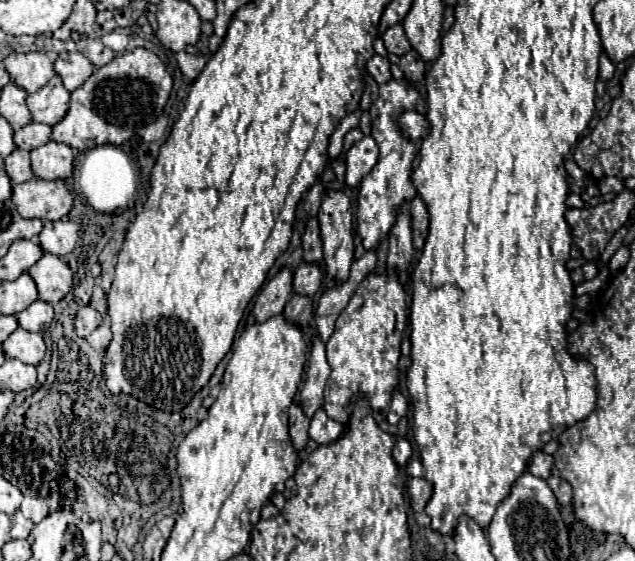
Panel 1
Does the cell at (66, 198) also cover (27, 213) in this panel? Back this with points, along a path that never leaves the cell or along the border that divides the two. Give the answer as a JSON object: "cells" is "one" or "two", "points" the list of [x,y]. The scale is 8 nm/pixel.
{"cells":"one","points":[[40,200]]}

